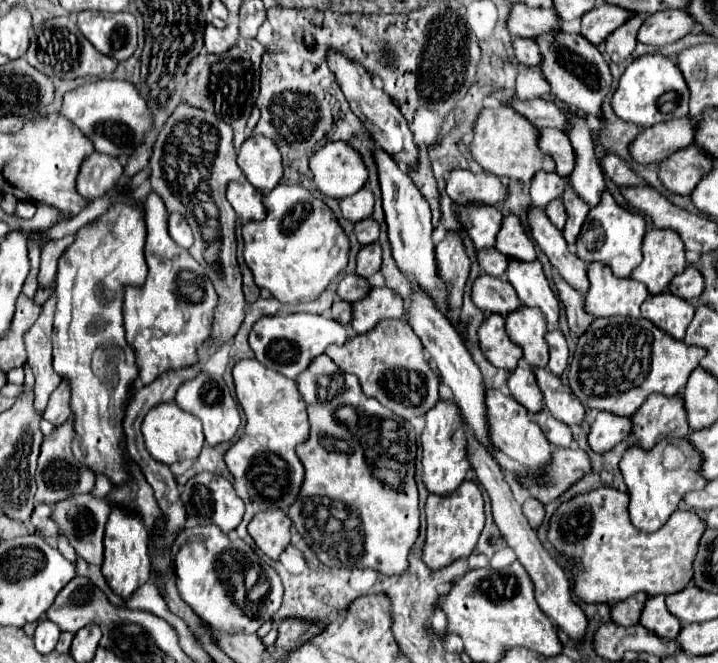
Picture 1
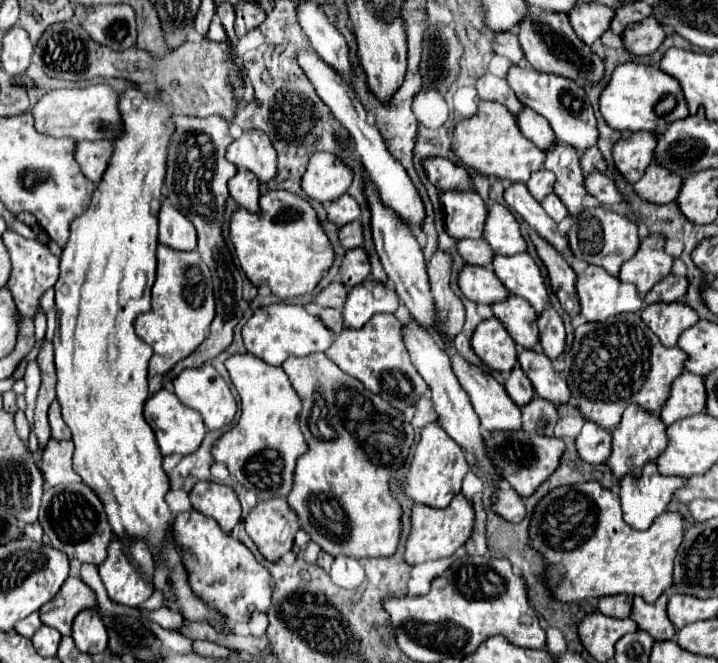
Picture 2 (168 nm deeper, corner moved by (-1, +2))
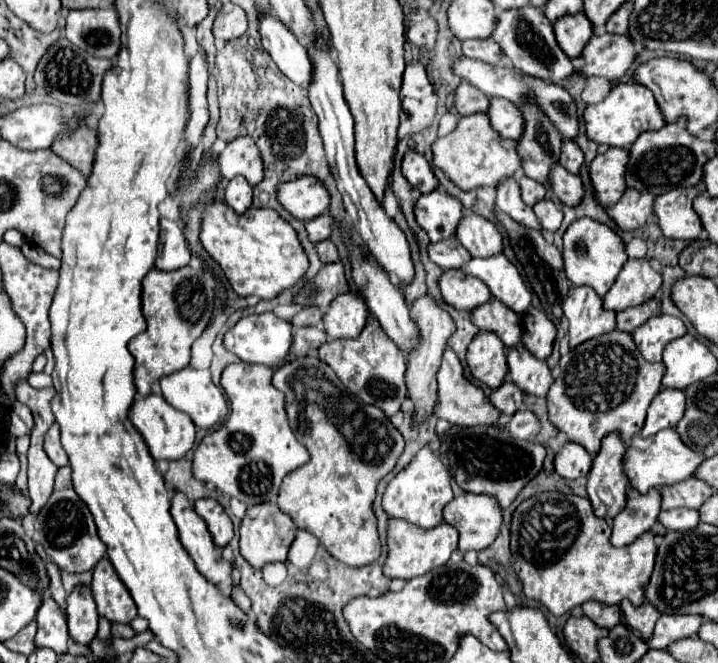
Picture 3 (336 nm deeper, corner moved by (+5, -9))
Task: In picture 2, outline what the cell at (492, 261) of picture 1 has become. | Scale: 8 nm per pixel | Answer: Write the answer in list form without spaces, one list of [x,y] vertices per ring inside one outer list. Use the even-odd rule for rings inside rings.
[[[458,240],[456,244],[458,254],[466,264],[478,264],[478,266],[490,266],[492,262],[492,248],[486,244],[486,240]]]

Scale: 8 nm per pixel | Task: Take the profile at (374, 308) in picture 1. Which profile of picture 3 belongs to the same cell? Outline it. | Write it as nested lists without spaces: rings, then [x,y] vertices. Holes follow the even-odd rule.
[[[360,293],[340,295],[330,303],[324,315],[324,331],[328,331],[328,339],[356,337],[364,329],[368,315],[370,309]]]

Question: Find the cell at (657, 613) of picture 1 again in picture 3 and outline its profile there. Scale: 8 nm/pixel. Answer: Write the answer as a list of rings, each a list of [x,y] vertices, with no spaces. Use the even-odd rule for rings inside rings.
[[[624,599],[624,603],[620,607],[622,607],[624,623],[628,623],[628,627],[632,629],[632,633],[636,637],[640,637],[642,641],[648,643],[654,633],[654,623],[660,617],[656,607],[652,607],[652,603],[648,603],[648,601],[644,601],[640,607],[634,607],[632,603],[628,603],[628,599]]]

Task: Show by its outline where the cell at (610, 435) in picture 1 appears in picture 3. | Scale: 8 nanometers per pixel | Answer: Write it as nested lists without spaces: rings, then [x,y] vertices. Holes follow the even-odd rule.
[[[566,443],[554,459],[556,473],[564,479],[578,479],[588,475],[592,469],[592,455],[580,443]]]

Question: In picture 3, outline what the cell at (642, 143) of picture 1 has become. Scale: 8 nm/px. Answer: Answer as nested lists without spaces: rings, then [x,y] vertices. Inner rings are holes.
[[[606,147],[590,163],[590,179],[596,189],[596,197],[604,207],[620,201],[626,191],[624,173],[628,165],[628,151],[620,147]]]

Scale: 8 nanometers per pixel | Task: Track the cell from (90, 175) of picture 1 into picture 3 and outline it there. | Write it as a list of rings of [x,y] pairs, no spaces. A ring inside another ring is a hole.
[[[76,127],[72,135],[66,135],[64,139],[56,141],[52,145],[52,151],[88,177],[96,157],[96,147],[98,147],[98,133],[94,129]]]

